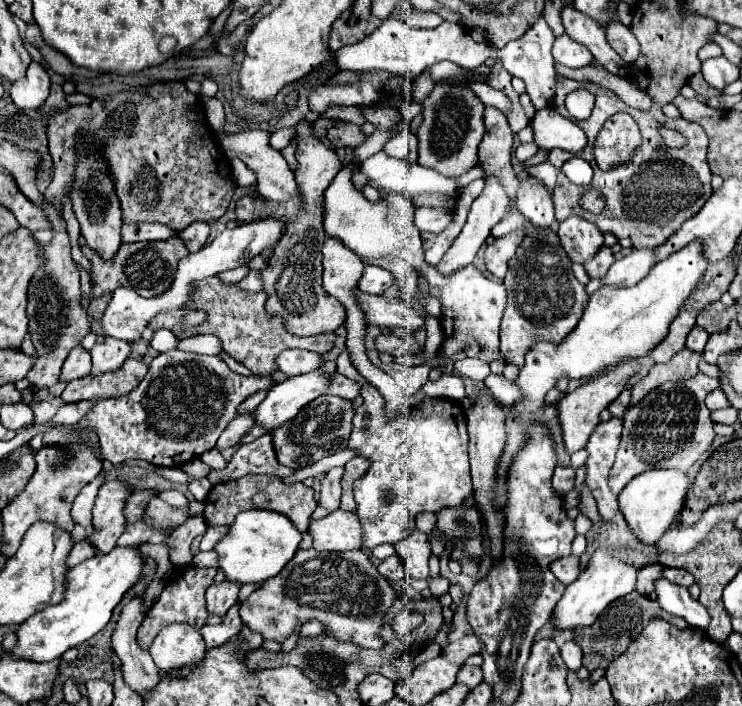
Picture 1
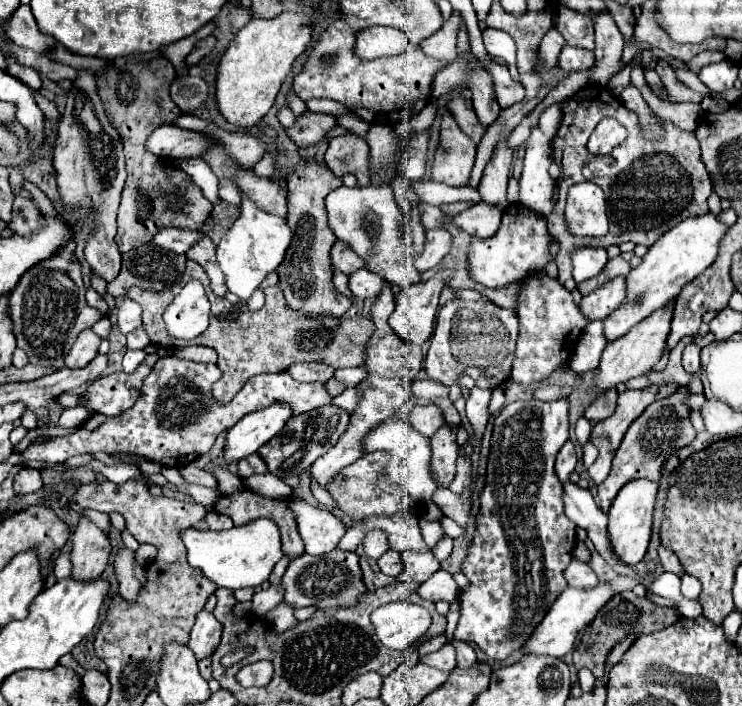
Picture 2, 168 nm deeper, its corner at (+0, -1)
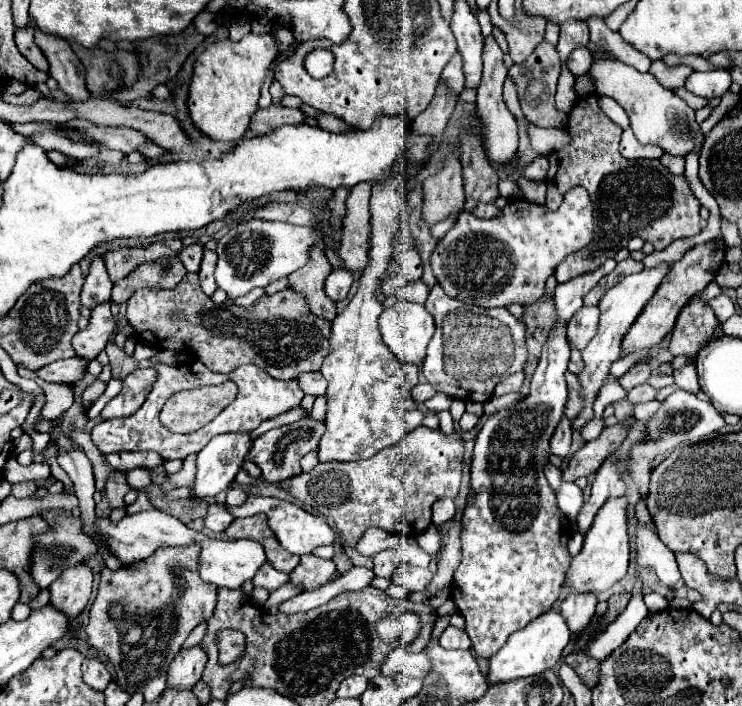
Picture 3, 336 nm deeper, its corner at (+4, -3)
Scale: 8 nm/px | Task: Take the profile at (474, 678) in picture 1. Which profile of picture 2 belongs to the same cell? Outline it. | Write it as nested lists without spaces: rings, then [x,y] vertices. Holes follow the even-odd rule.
[[[451,638],[449,644],[455,648],[457,652],[457,666],[459,668],[469,668],[477,662],[477,656],[475,656],[475,650],[469,646],[469,642],[463,642],[463,640],[457,640],[457,638]]]

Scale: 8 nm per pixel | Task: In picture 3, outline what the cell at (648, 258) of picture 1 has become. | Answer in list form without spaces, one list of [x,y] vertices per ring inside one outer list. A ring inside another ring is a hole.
[[[581,306],[567,324],[567,340],[579,350],[595,336],[599,324],[599,306]]]

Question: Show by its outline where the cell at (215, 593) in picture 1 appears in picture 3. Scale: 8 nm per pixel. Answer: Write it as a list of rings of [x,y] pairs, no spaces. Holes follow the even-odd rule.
[[[201,644],[193,646],[193,648],[183,648],[173,664],[169,666],[167,672],[167,686],[169,688],[193,688],[193,684],[197,680],[201,680],[201,672],[207,664],[207,656],[205,650],[201,648]]]

